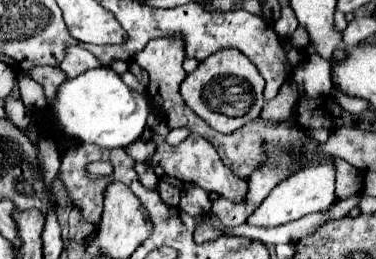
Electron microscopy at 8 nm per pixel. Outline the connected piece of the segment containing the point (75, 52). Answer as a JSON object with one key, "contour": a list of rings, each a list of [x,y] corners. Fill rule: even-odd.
{"contour":[[[69,45],[65,51],[65,59],[61,61],[61,69],[67,73],[67,77],[81,75],[81,73],[85,73],[85,69],[93,69],[93,67],[101,67],[101,65],[103,63],[93,53],[83,49],[81,45]]]}

